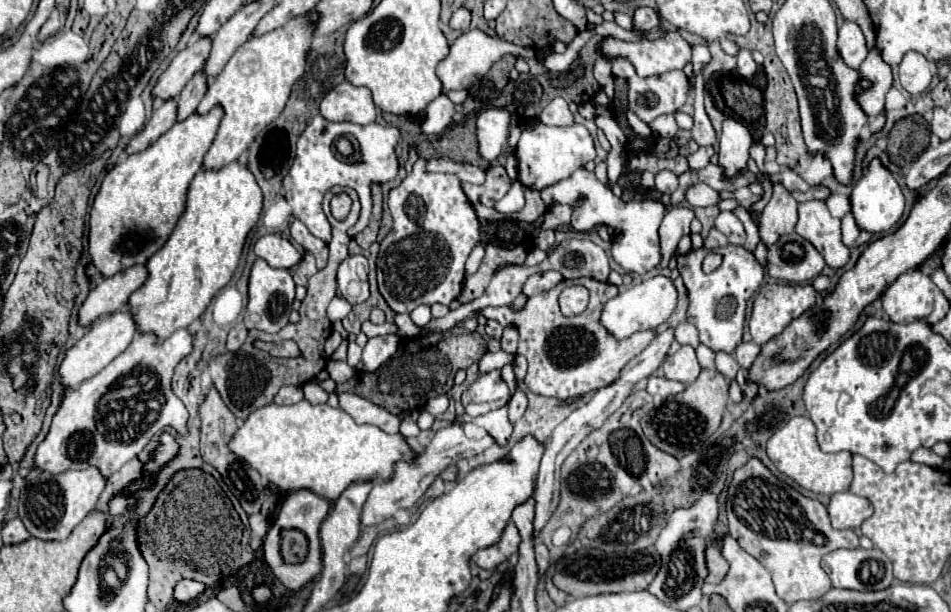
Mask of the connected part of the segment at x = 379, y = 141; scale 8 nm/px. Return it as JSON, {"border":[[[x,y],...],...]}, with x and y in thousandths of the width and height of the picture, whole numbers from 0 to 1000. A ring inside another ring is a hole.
{"border":[[[330,188],[322,211],[318,214],[318,221],[313,224],[311,234],[311,257],[309,266],[303,279],[303,286],[299,289],[299,309],[301,309],[301,328],[307,338],[307,351],[311,358],[315,358],[324,377],[343,394],[347,391],[347,371],[345,361],[341,361],[341,348],[339,348],[339,322],[341,315],[351,306],[351,302],[360,302],[360,306],[370,306],[381,332],[381,345],[379,345],[379,358],[372,371],[366,374],[366,387],[374,387],[379,377],[383,377],[383,371],[389,361],[389,348],[391,348],[391,319],[389,319],[389,302],[391,299],[406,299],[412,296],[419,283],[419,263],[416,263],[416,250],[414,240],[419,234],[419,211],[410,208],[410,204],[397,204],[397,201],[389,201],[389,204],[374,204],[374,201],[351,201],[341,194],[339,188]],[[364,221],[372,221],[376,227],[379,237],[379,253],[381,263],[379,266],[366,266],[362,260],[353,260],[351,257],[351,234],[358,224]]]}

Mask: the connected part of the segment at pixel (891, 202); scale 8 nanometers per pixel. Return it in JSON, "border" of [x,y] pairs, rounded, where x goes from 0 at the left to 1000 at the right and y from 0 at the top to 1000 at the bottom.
{"border":[[[919,257],[913,266],[911,283],[898,302],[894,332],[896,332],[896,348],[900,355],[902,371],[911,374],[915,381],[934,381],[936,374],[940,374],[944,368],[948,345],[951,345],[951,319],[946,312],[946,302],[940,292],[940,286],[927,270],[927,263],[923,257]]]}

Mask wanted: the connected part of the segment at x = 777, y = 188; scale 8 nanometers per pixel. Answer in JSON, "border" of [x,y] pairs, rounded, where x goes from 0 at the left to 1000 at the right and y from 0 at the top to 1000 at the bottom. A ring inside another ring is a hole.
{"border":[[[814,302],[812,325],[799,351],[799,391],[810,404],[824,381],[833,381],[839,364],[837,325],[824,302]]]}

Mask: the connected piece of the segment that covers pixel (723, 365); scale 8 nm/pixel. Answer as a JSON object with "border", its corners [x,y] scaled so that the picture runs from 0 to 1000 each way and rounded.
{"border":[[[753,577],[753,603],[763,619],[772,619],[774,606],[776,606],[776,593],[774,593],[774,587],[772,587],[770,577]]]}

